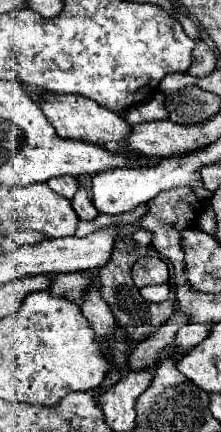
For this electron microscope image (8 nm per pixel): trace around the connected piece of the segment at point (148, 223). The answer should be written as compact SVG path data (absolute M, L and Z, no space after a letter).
M191 187L169 189L169 191L163 191L155 199L149 201L149 213L139 221L139 227L145 227L145 229L153 231L153 243L151 245L155 247L155 251L161 257L165 257L167 261L173 263L177 275L183 275L183 267L185 267L183 265L183 251L181 251L181 245L179 245L181 229L185 229L185 227L193 229L195 223L197 223L197 215L193 219L189 219L189 205L197 207L197 197L193 195Z

